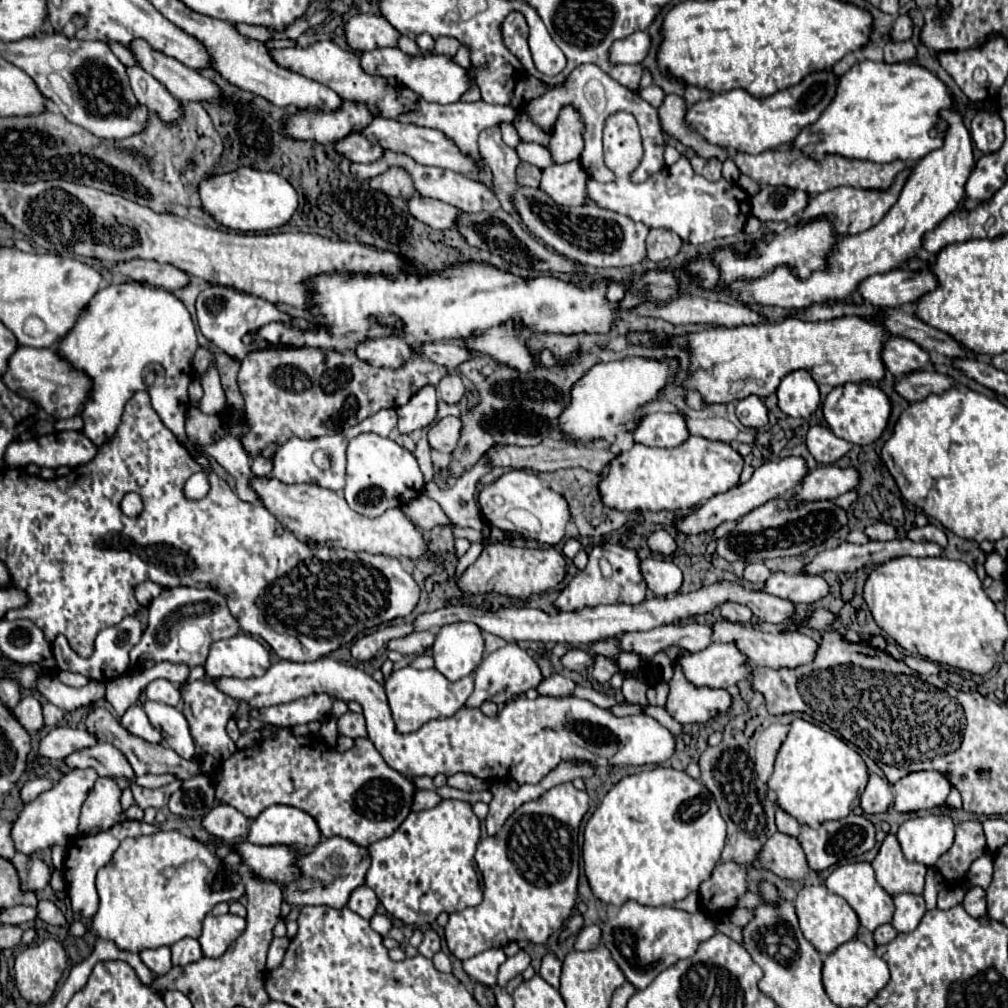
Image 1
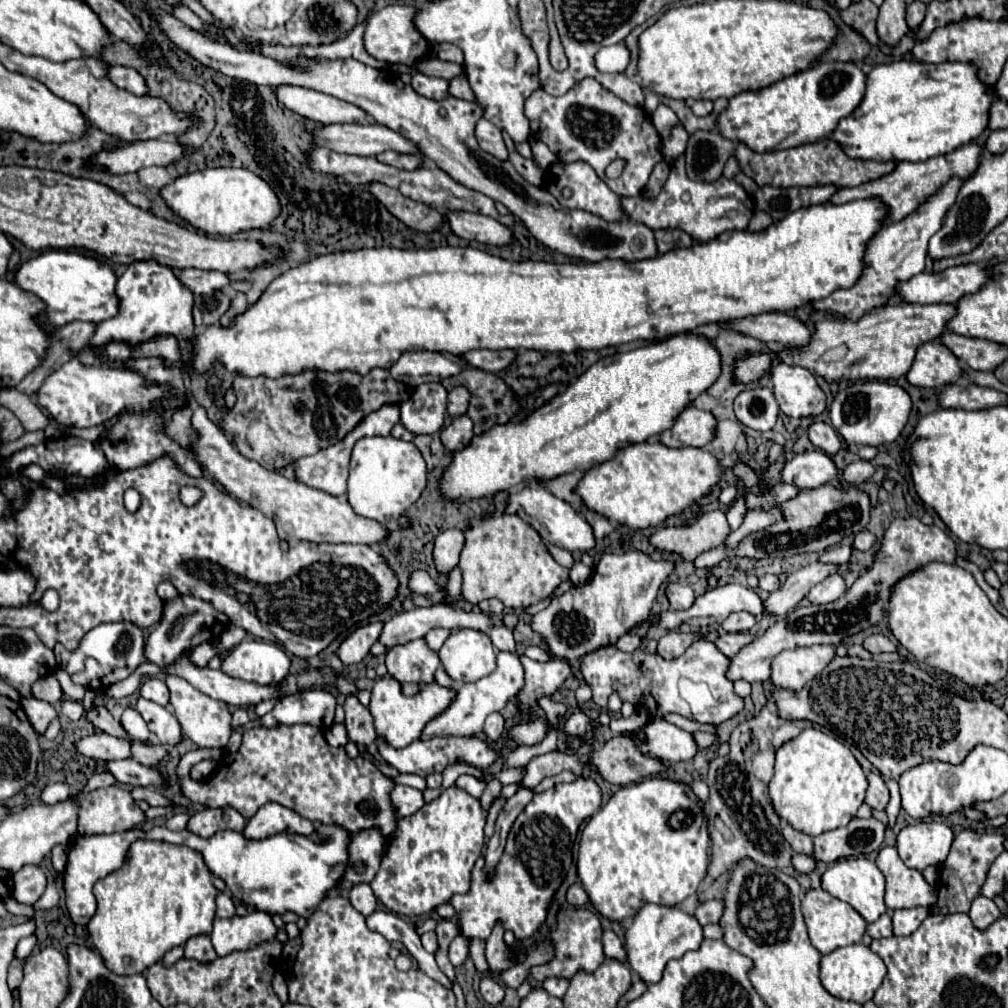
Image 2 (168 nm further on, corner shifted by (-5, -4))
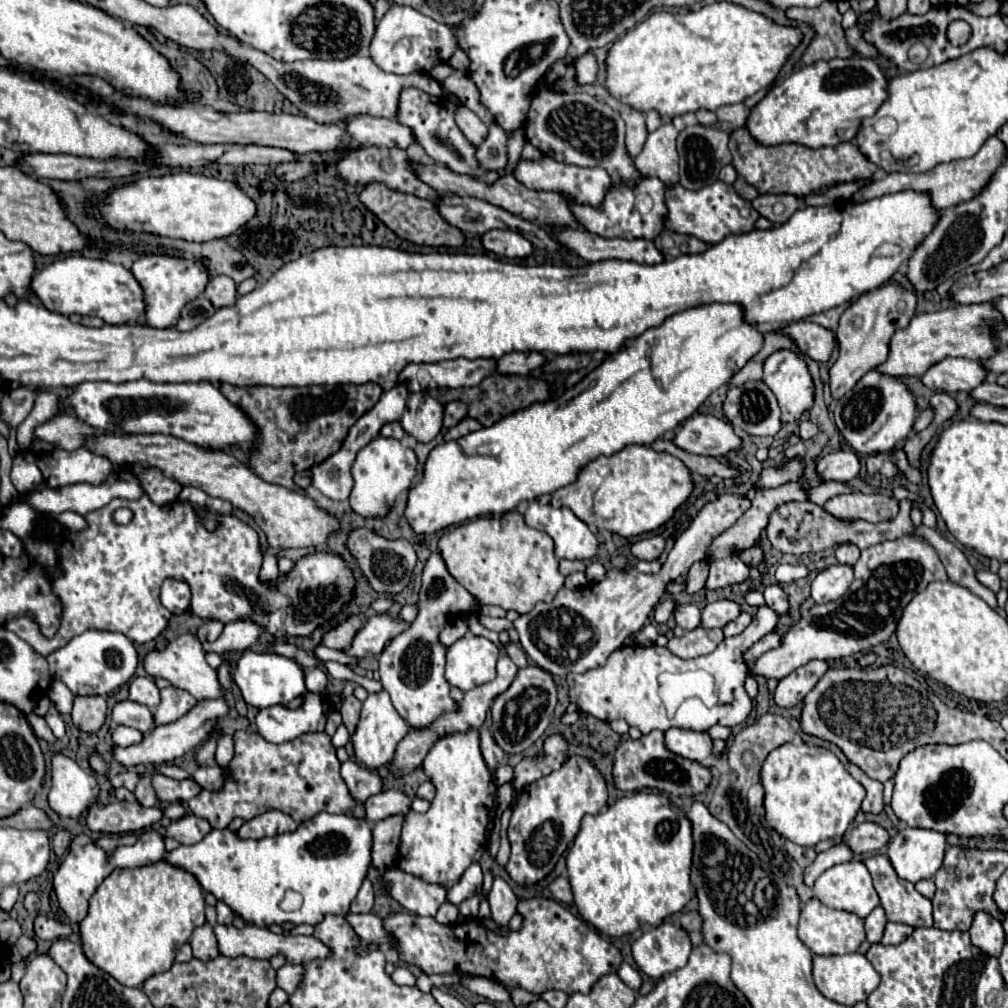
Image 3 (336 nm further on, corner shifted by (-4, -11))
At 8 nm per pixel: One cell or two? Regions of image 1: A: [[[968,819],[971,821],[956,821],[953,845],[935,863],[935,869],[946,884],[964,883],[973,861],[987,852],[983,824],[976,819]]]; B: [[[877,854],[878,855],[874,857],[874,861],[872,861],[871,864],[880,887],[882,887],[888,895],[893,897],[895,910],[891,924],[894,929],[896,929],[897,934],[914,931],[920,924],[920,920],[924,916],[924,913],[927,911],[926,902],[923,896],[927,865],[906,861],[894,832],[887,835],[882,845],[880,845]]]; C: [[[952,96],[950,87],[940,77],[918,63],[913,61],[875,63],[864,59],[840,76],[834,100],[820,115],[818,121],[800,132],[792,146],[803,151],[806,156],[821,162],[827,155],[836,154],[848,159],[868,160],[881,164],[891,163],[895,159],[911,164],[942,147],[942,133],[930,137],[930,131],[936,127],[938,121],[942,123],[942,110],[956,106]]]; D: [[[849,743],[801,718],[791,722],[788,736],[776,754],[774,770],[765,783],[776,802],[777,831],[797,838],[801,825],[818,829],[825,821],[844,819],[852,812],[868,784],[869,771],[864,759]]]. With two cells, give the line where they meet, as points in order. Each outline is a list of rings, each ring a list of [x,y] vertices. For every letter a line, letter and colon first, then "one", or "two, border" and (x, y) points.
A: one
B: two, border (922, 895), (906, 892), (896, 894), (893, 897)
C: one
D: two, border (776, 805), (785, 810), (800, 826)

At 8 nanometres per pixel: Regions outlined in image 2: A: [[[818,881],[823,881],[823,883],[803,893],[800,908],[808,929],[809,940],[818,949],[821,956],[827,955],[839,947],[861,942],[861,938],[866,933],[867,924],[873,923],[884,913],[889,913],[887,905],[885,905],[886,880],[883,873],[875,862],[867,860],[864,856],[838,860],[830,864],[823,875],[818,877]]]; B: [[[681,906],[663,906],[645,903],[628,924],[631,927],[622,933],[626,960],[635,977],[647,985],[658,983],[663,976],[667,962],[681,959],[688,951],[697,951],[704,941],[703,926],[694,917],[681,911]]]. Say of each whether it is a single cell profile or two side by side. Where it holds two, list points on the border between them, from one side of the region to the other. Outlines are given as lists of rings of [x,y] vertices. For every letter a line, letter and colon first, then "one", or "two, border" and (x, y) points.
A: two, border (819, 886), (835, 897), (845, 901), (867, 923)
B: one

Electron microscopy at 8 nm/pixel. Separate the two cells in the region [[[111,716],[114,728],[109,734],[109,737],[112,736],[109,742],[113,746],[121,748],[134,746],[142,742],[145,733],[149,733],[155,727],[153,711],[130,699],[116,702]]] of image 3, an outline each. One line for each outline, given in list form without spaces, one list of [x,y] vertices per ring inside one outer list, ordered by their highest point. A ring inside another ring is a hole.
[[[130,699],[116,702],[112,708],[111,716],[112,726],[131,726],[143,733],[149,733],[155,727],[153,711]]]
[[[117,725],[112,728],[109,737],[111,736],[112,740],[109,739],[109,742],[113,746],[126,748],[142,742],[145,733],[135,728],[131,728],[131,726]]]

